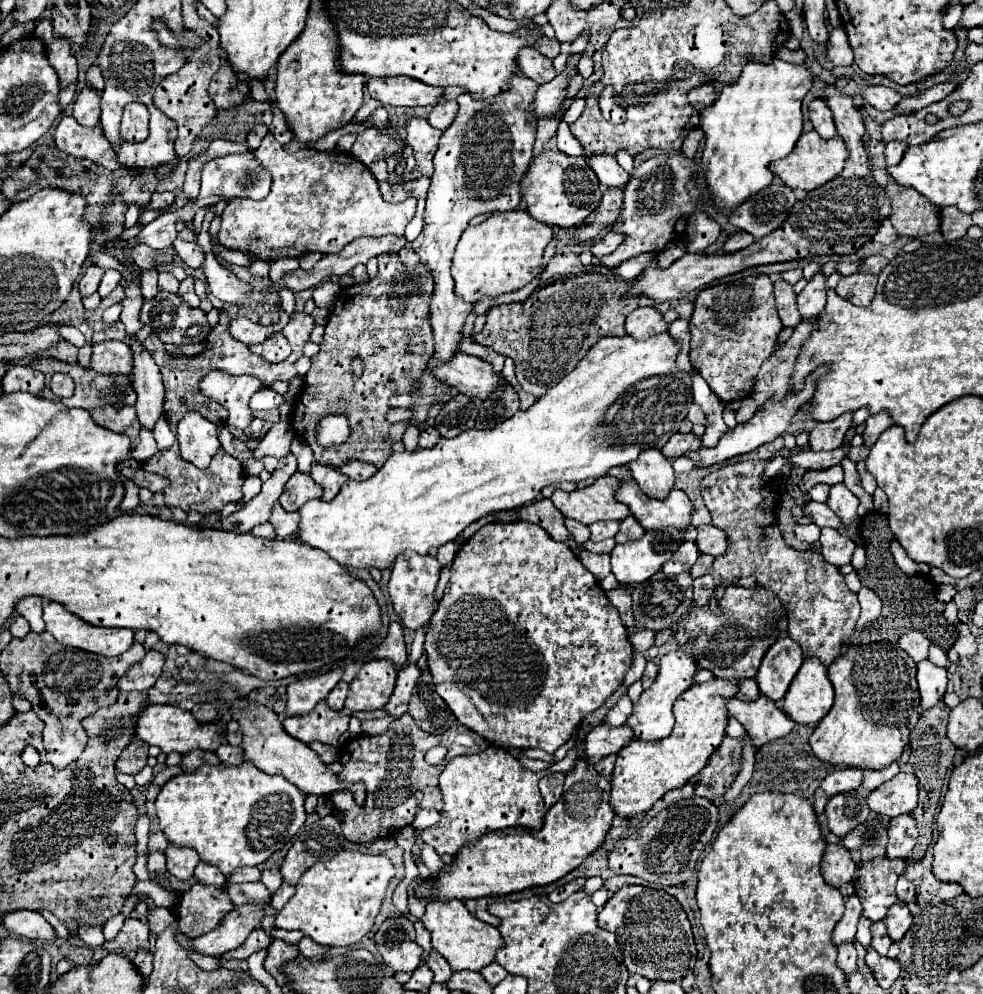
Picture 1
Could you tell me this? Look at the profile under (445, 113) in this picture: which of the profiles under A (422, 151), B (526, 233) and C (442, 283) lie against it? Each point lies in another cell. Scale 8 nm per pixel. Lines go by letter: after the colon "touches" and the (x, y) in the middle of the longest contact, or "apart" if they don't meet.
A: touches (433, 125)
B: apart
C: touches (450, 123)

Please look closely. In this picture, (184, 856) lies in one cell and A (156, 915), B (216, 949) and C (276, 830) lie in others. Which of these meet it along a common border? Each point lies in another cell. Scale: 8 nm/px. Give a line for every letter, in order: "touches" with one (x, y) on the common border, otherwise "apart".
A: apart
B: apart
C: touches (187, 847)

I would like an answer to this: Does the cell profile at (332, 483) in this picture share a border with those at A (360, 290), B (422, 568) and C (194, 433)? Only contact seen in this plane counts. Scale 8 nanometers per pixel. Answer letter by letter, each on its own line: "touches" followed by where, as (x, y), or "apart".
A: touches (327, 465)
B: apart
C: apart

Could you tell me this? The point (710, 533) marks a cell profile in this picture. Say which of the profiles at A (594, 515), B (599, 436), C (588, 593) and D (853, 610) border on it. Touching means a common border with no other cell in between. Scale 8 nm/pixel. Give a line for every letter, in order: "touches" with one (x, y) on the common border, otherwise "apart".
A: apart
B: apart
C: apart
D: touches (726, 538)

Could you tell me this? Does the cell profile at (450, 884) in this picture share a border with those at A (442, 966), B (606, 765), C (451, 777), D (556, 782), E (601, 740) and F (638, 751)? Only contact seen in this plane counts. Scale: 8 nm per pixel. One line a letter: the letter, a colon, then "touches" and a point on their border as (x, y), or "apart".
A: apart
B: touches (600, 773)
C: touches (501, 830)
D: touches (561, 794)
E: touches (589, 761)
F: touches (609, 798)

